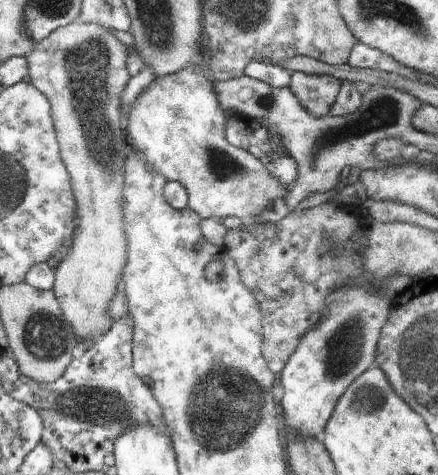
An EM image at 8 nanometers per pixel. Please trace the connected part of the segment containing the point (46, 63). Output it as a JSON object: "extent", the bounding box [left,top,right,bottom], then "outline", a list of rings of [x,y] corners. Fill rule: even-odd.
{"extent":[26,22,131,343],"outline":[[[77,22],[68,26],[59,28],[54,31],[47,39],[37,42],[33,45],[31,51],[27,54],[26,62],[28,64],[28,75],[31,78],[30,84],[37,88],[39,92],[45,96],[51,96],[51,103],[55,104],[55,125],[54,128],[59,128],[59,144],[63,144],[63,160],[67,160],[67,168],[71,168],[70,180],[75,180],[75,200],[79,200],[79,212],[76,212],[76,218],[79,218],[79,224],[76,224],[75,237],[71,244],[71,252],[67,252],[67,258],[61,260],[54,265],[54,296],[58,298],[59,304],[62,306],[62,311],[65,313],[65,318],[70,322],[71,328],[74,329],[75,336],[78,337],[78,342],[87,342],[91,340],[93,343],[100,336],[103,336],[109,328],[111,328],[111,318],[109,318],[109,308],[111,308],[111,300],[115,298],[115,294],[120,288],[123,272],[126,270],[128,260],[127,247],[127,230],[126,217],[123,212],[123,188],[126,187],[126,162],[127,155],[131,150],[124,121],[122,119],[122,93],[126,90],[127,84],[130,82],[130,75],[127,70],[127,60],[129,56],[129,48],[127,48],[115,34],[111,34],[108,29],[102,28],[101,25],[93,23]]]}

